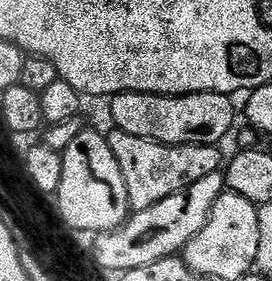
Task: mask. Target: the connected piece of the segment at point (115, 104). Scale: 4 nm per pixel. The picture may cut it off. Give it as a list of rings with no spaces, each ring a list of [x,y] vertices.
[[[117,93],[107,102],[112,125],[126,131],[126,135],[138,135],[138,139],[150,139],[163,145],[215,145],[232,129],[236,121],[233,98],[226,93],[187,93],[171,97],[153,93]]]

